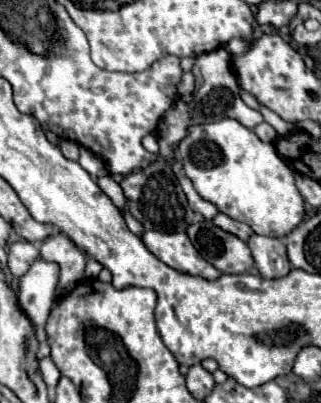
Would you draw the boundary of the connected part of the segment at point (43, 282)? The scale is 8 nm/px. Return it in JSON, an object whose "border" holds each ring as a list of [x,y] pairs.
{"border":[[[35,260],[25,276],[19,278],[19,304],[29,316],[33,328],[37,328],[39,350],[37,358],[49,356],[49,344],[45,336],[45,322],[53,306],[53,296],[59,280],[59,268],[47,260]]]}

